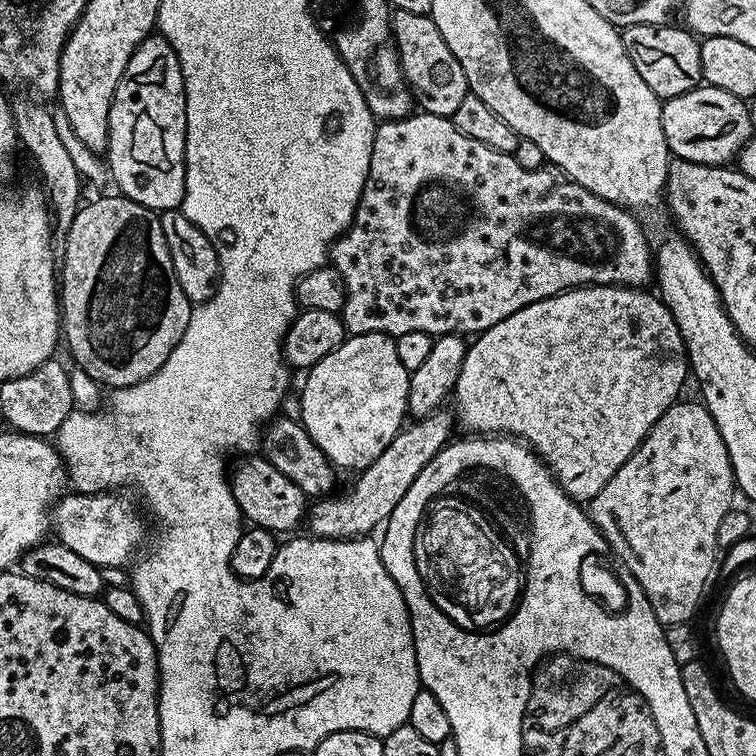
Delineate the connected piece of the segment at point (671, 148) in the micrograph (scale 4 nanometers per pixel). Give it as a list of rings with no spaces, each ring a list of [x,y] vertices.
[[[701,86],[663,101],[660,113],[669,153],[675,159],[695,164],[731,165],[754,136],[748,107],[739,96],[711,86]]]

